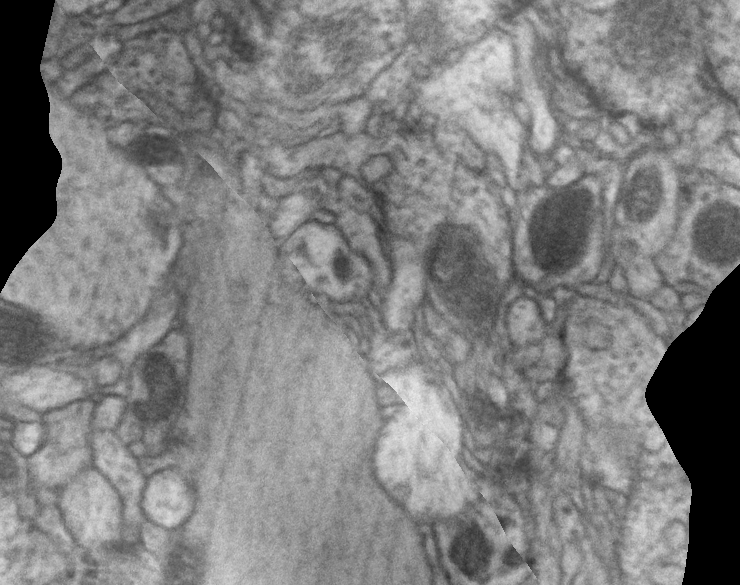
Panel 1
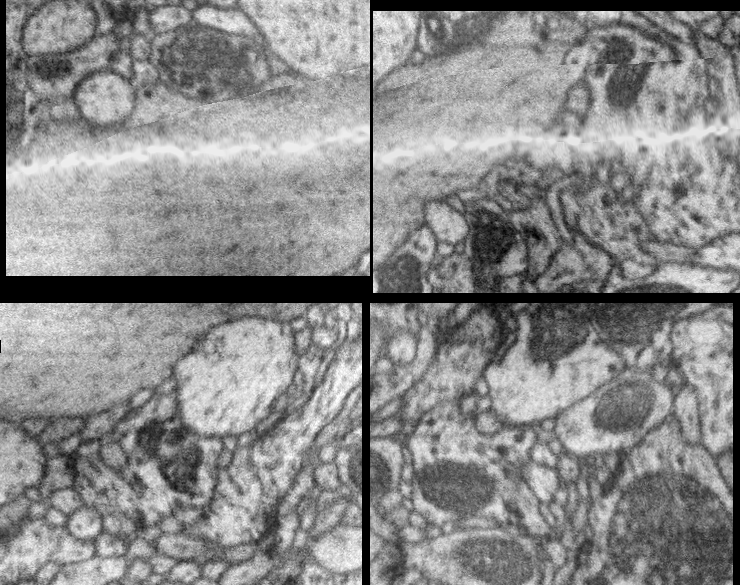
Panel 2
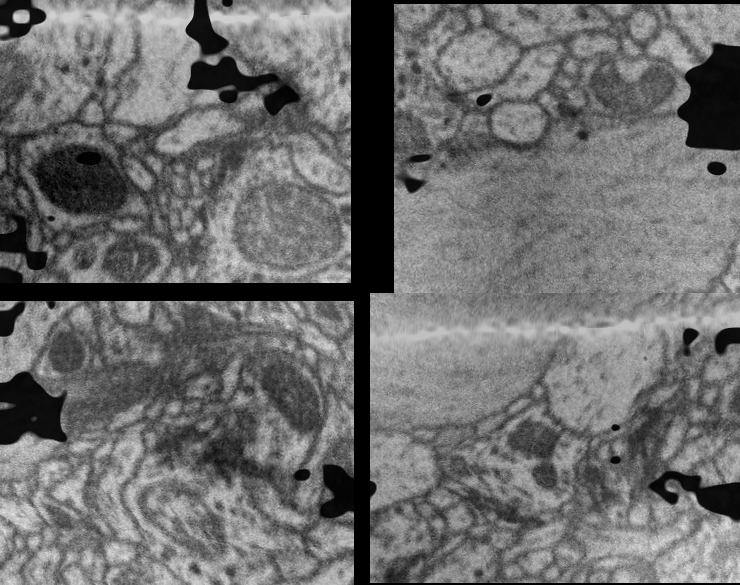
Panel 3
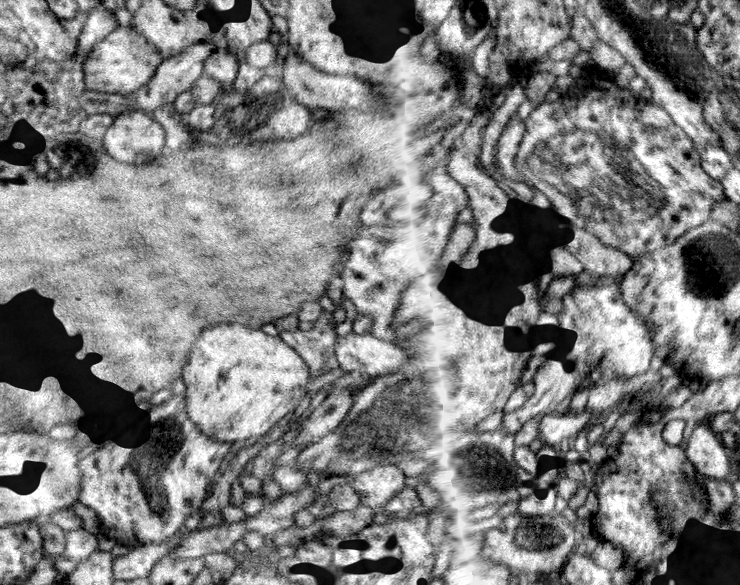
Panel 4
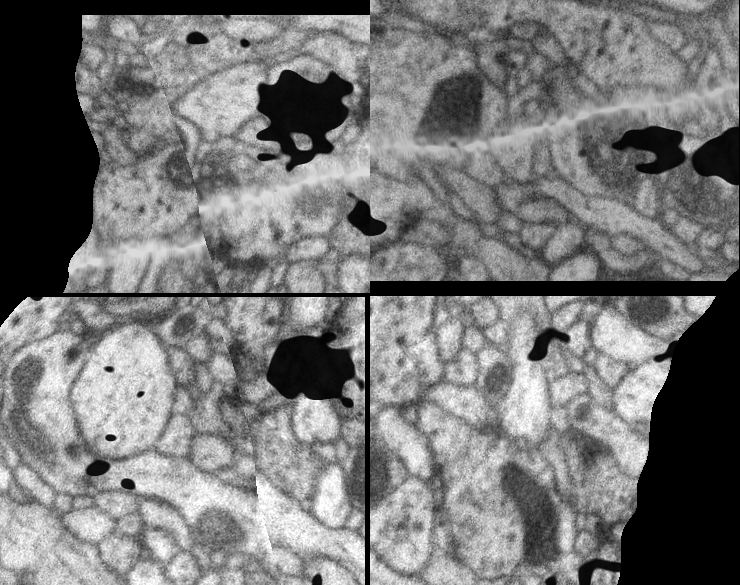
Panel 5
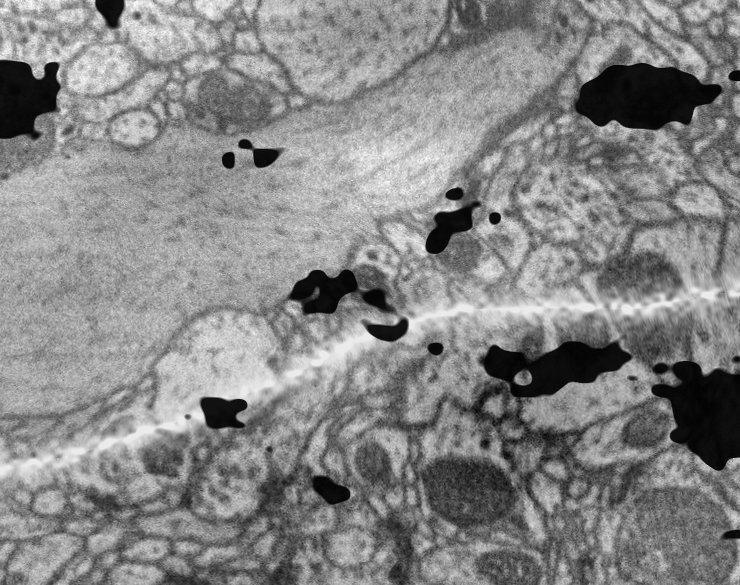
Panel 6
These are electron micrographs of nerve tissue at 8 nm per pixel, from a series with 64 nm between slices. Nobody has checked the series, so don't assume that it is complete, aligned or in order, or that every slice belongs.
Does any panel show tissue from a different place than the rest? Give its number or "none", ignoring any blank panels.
5

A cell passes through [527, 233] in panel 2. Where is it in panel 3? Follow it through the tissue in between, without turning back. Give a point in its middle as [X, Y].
[130, 448]

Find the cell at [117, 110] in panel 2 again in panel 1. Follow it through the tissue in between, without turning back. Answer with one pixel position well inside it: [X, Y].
[168, 499]

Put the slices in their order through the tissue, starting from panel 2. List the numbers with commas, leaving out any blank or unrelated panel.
2, 6, 3, 1, 4

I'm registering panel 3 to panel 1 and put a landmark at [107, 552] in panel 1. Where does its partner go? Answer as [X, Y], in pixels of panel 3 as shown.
[443, 84]

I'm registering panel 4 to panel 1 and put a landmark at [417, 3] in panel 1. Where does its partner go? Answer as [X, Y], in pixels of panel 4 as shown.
[675, 256]

